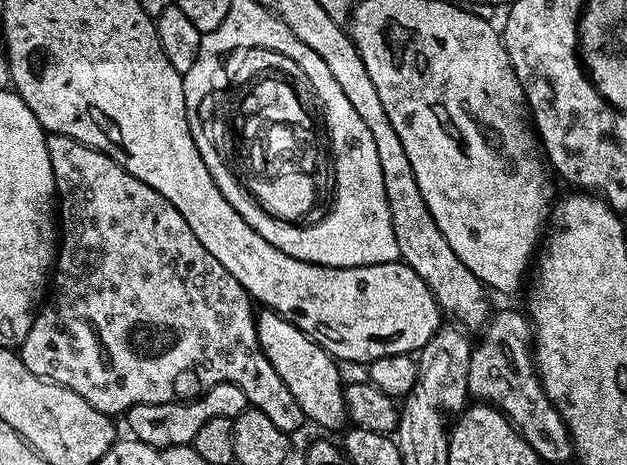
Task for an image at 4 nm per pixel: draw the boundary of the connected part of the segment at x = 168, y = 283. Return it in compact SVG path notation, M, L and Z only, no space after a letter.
M48 134L47 148L49 149L49 165L53 165L53 177L55 178L57 223L61 228L61 234L57 239L57 258L53 268L57 279L55 281L54 278L53 286L49 291L51 300L44 307L42 304L35 320L31 322L31 328L25 341L21 344L25 369L29 369L29 373L33 373L37 377L49 379L52 383L60 383L62 387L73 389L73 393L85 397L85 401L89 401L89 405L93 405L93 409L112 417L122 416L133 405L178 403L194 399L195 396L208 391L213 385L232 383L237 385L237 389L241 389L241 393L245 393L248 404L261 413L265 413L265 417L269 417L269 421L273 421L273 425L277 425L277 429L294 433L302 423L305 423L303 410L301 405L297 405L293 393L289 393L289 389L285 389L285 381L281 381L281 377L277 377L277 369L273 369L273 365L269 365L269 357L265 357L265 353L261 349L255 329L257 311L253 306L251 296L239 284L237 277L233 277L233 273L229 273L229 269L225 269L225 265L221 265L221 261L217 261L217 257L213 257L213 253L209 253L209 249L205 249L205 245L201 245L201 241L197 241L197 237L193 237L193 229L189 229L189 225L185 225L185 217L181 217L181 213L177 213L177 209L168 199L161 197L161 193L157 193L157 189L145 185L145 181L137 181L137 177L133 177L125 169L121 169L121 165L117 165L117 161L113 161L105 153L101 153L81 141L73 141L73 137L65 137L64 135Z

